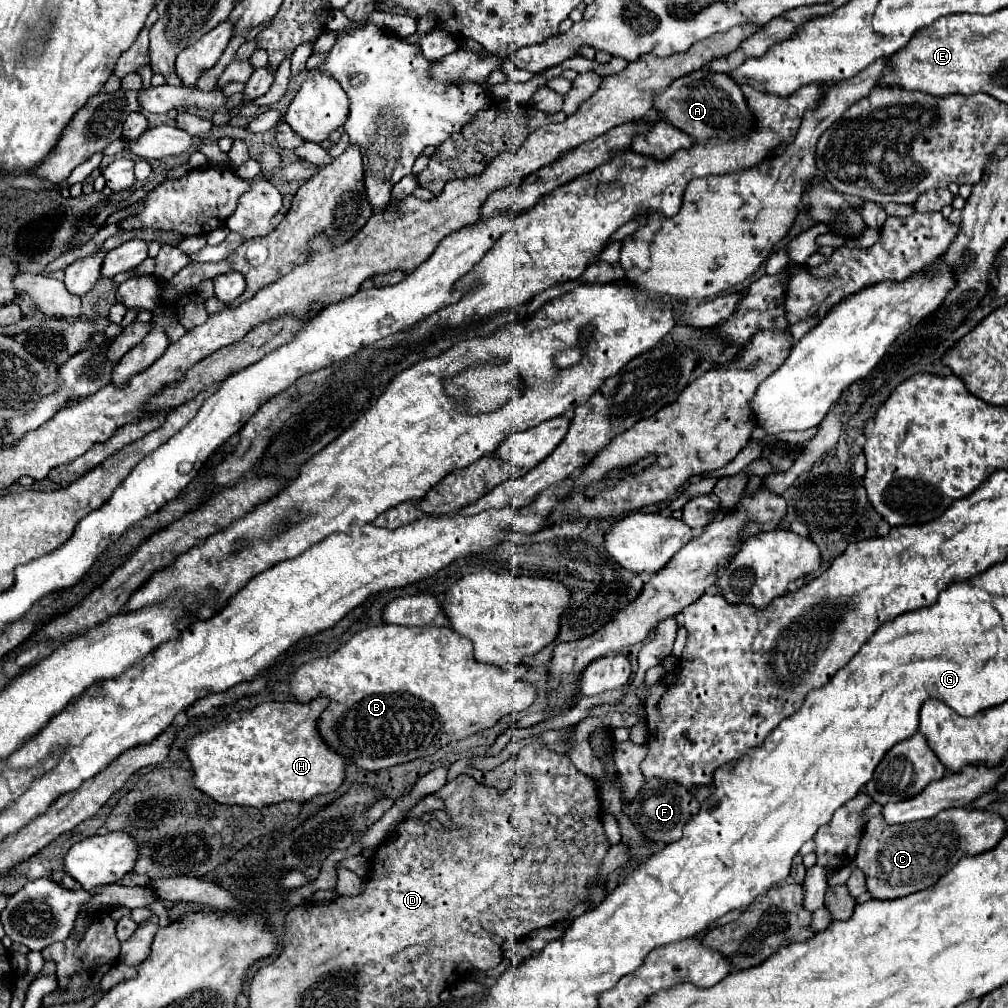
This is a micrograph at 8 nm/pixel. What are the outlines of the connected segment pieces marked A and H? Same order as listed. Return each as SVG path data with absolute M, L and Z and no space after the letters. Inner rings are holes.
M698 69L670 85L662 95L656 97L656 111L666 111L666 119L686 131L694 141L706 143L712 137L724 141L736 141L742 137L750 137L756 129L756 117L748 107L748 101L740 87L726 73L710 73L706 69Z
M322 697L310 703L260 703L252 711L232 712L222 725L196 735L186 745L186 755L194 767L196 789L206 791L206 795L218 799L218 803L250 807L266 807L286 799L308 801L316 795L336 791L346 777L346 759L326 747L318 733L318 717L326 707L328 699Z

